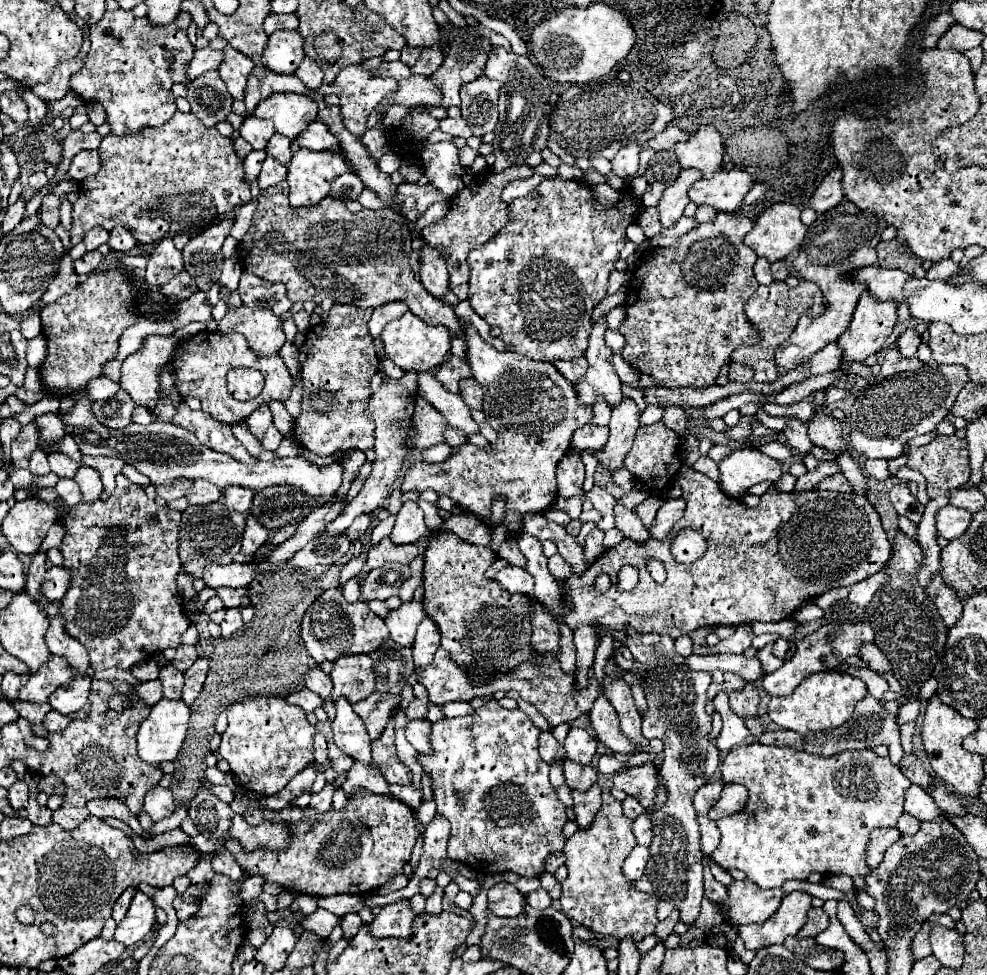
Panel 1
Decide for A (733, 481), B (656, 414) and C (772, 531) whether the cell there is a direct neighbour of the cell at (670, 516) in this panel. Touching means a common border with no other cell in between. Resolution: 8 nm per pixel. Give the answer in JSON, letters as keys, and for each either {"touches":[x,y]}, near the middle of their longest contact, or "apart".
{"A":"apart","B":"apart","C":{"touches":[675,524]}}

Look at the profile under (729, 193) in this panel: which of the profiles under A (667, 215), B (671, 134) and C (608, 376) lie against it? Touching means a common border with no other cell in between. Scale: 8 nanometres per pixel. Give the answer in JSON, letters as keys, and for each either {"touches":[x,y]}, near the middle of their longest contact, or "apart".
{"A":{"touches":[690,187]},"B":"apart","C":"apart"}

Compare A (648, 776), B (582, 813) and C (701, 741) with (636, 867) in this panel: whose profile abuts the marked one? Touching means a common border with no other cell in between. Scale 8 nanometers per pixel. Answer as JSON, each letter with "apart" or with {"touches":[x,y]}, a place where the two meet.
{"A":"apart","B":"apart","C":{"touches":[644,867]}}

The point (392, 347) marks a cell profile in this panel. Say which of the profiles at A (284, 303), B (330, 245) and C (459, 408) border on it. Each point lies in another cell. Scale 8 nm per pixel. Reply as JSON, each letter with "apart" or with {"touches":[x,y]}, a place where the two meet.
{"A":"apart","B":{"touches":[429,323]},"C":{"touches":[425,371]}}

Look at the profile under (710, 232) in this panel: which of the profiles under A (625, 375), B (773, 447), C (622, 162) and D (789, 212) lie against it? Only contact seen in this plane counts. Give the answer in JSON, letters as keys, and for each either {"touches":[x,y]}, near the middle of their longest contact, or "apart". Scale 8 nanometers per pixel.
{"A":{"touches":[631,366]},"B":"apart","C":"apart","D":{"touches":[748,245]}}

